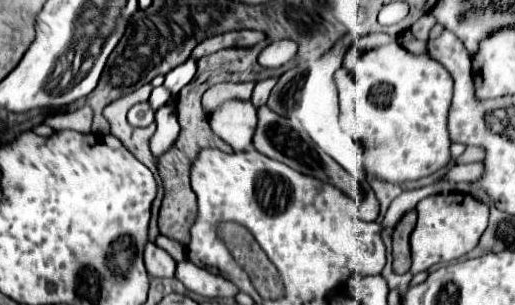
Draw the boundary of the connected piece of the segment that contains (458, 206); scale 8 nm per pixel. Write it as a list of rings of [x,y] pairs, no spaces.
[[[446,192],[422,198],[416,204],[418,222],[410,234],[410,252],[412,252],[412,266],[410,272],[418,274],[432,264],[450,262],[464,254],[468,254],[484,234],[488,226],[490,208],[488,204],[476,200],[466,192]]]

